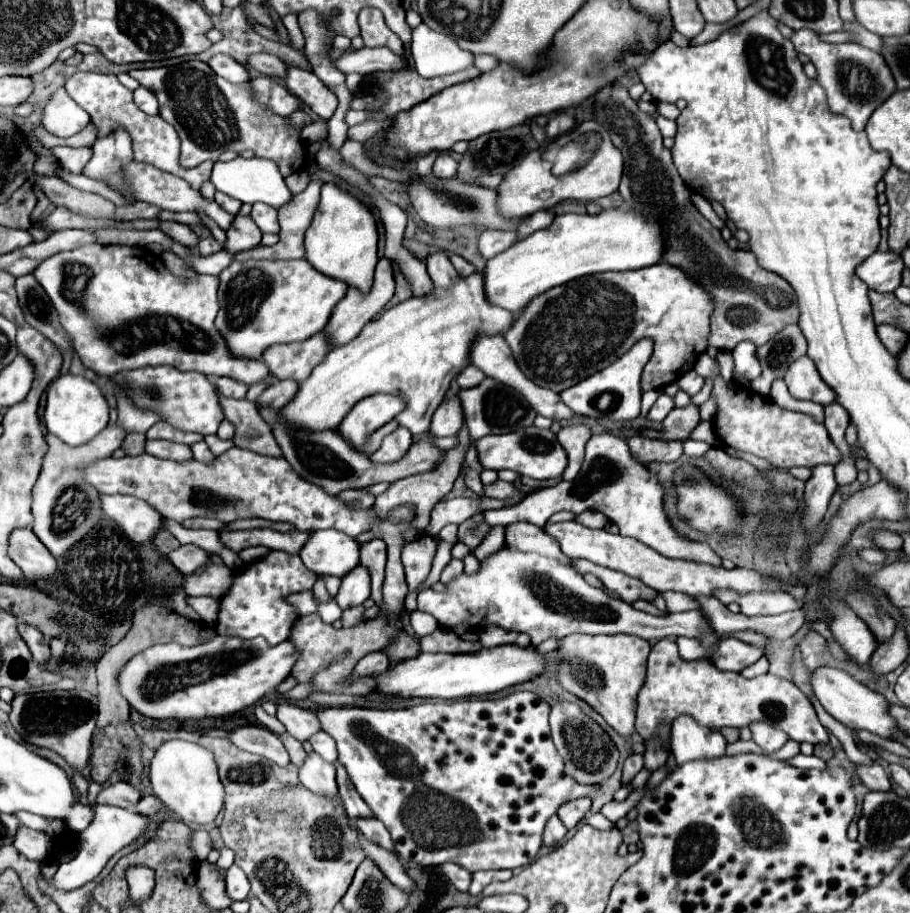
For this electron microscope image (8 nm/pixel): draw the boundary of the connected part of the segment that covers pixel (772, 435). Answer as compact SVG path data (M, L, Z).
M701 353L695 371L707 381L713 383L711 397L715 399L715 417L713 417L713 431L723 441L723 445L733 447L741 453L753 453L771 461L779 469L791 467L815 467L821 463L839 463L841 453L829 439L829 433L823 423L813 421L811 415L781 409L769 397L755 393L749 387L741 387L735 381L723 381L719 363L711 359L707 353Z

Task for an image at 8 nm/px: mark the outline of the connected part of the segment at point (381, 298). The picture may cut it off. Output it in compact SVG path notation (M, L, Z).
M383 257L383 259L379 259L379 263L377 263L371 291L369 291L369 293L361 293L359 289L349 287L345 299L341 299L339 305L335 307L331 319L329 319L327 327L325 327L325 333L327 333L329 341L331 341L331 345L343 345L343 343L349 343L351 339L355 339L355 337L361 333L361 329L363 329L369 321L373 321L373 319L383 311L383 307L389 303L389 299L393 297L393 293L395 293L393 261L387 259L387 257Z

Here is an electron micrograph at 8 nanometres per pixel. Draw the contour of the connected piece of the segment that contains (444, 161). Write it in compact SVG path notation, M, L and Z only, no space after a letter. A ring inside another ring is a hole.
M439 153L437 159L435 159L435 165L433 165L433 173L435 177L453 177L455 175L455 169L457 169L457 159L449 153Z

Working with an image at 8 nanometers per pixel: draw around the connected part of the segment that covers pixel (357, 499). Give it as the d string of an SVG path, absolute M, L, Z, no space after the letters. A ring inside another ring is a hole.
M345 489L339 493L339 499L355 507L371 507L375 503L375 495L367 493L365 489Z

